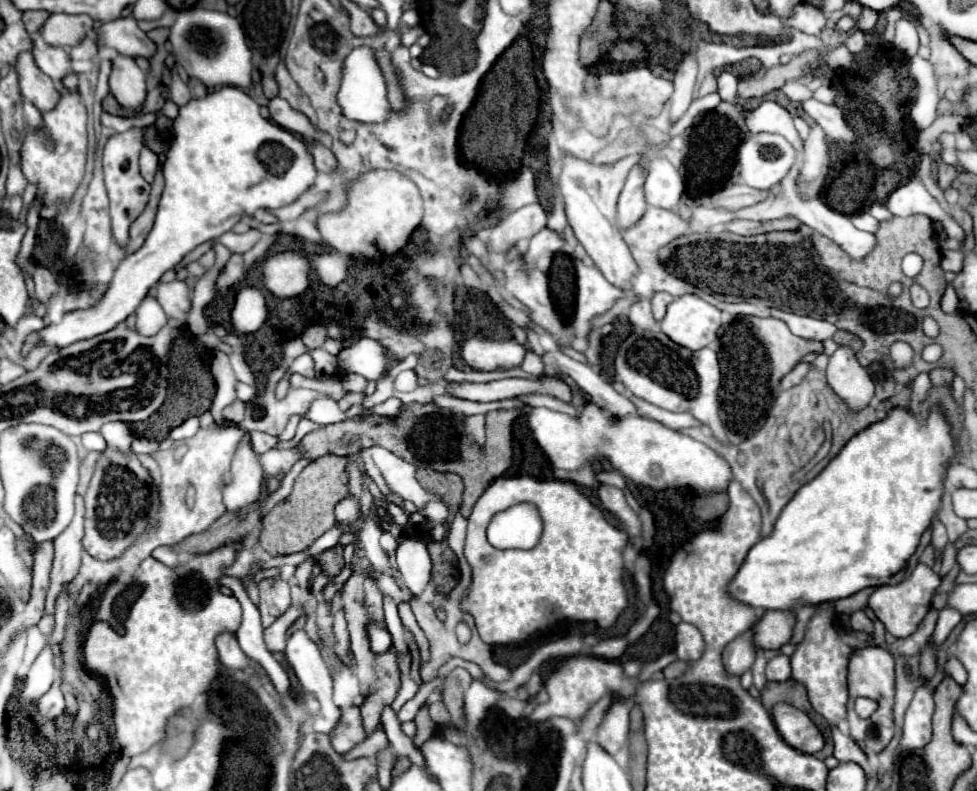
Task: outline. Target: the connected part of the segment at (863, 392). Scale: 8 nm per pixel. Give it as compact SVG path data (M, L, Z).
M838 347L838 351L830 357L826 375L830 387L852 411L862 411L870 405L874 397L874 383L848 347Z

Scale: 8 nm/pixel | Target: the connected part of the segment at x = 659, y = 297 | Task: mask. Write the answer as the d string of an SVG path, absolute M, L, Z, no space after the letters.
M656 293L656 295L652 297L652 315L654 315L656 321L662 321L664 313L666 313L666 307L668 307L668 303L670 303L672 299L674 299L674 297L668 295L668 293Z

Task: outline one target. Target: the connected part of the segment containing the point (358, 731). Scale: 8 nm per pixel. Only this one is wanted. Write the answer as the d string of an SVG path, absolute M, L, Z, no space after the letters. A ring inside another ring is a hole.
M350 707L348 711L342 711L342 717L334 731L330 733L330 743L336 753L346 753L354 745L362 743L366 739L364 729L360 727L360 709Z

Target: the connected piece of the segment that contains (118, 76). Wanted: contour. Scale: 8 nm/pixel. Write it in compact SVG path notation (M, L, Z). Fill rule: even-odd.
M116 55L112 59L110 93L126 109L140 109L146 99L146 73L132 57Z

